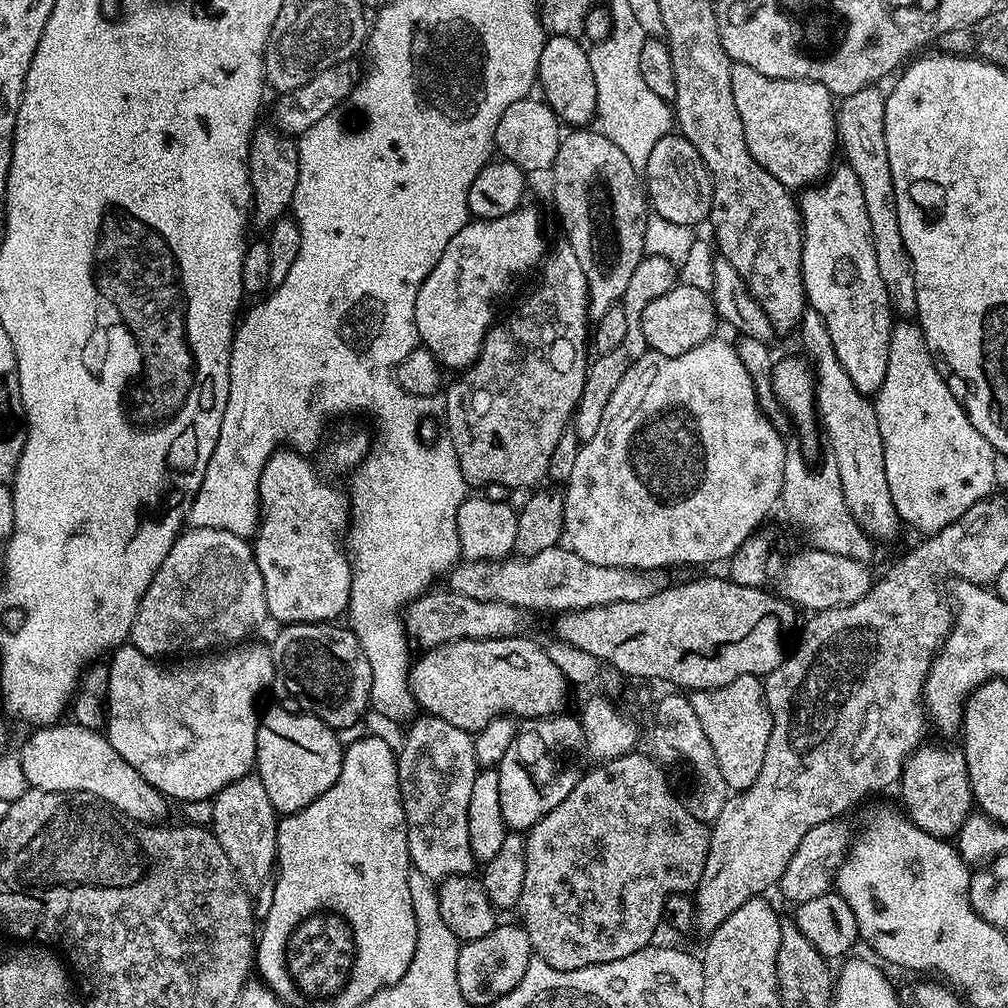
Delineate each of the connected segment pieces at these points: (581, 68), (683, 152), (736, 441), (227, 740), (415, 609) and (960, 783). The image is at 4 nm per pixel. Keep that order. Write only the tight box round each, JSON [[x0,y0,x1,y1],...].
[[538,35,598,130],[642,134,712,226],[563,338,789,570],[106,643,276,801],[403,590,521,649],[899,742,973,837]]

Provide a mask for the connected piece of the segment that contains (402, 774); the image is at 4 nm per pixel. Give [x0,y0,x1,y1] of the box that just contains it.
[396,715,478,882]

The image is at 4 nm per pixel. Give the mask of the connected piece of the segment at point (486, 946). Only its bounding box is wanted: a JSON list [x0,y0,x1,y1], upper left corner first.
[458,923,534,1006]

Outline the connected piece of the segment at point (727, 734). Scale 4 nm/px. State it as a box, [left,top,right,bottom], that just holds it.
[690,676,772,793]

